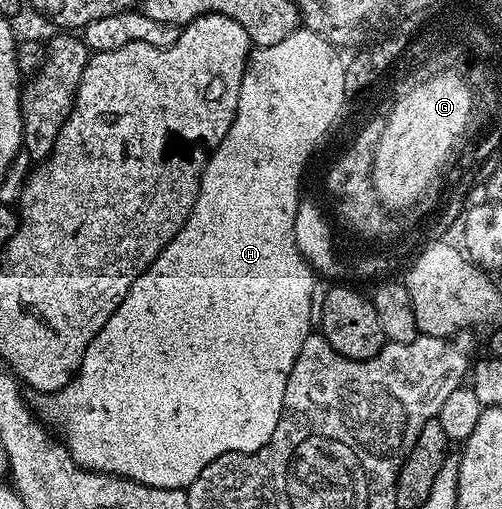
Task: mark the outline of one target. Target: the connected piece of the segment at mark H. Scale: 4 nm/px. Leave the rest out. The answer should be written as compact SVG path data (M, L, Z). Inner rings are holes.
M298 26L281 42L254 47L250 51L231 130L227 130L223 142L219 142L217 149L209 155L209 161L201 175L197 201L183 230L179 230L173 241L151 261L149 269L135 278L127 298L119 302L115 314L107 318L103 330L99 330L97 337L87 346L87 354L83 354L83 362L69 385L42 399L45 401L39 407L40 419L60 433L66 450L80 468L86 468L88 472L106 472L108 476L121 476L124 480L134 480L143 486L187 490L191 482L195 482L195 478L199 478L199 474L203 474L203 470L211 466L211 462L215 462L215 458L232 452L254 452L267 446L271 434L275 434L275 426L279 426L281 412L285 409L283 394L287 390L291 366L295 366L295 358L299 358L299 350L303 350L303 342L310 336L315 323L309 318L309 274L301 272L301 256L297 256L293 248L293 195L295 174L301 168L301 160L287 152L281 152L269 140L269 128L297 128L297 138L311 146L319 130L324 129L325 123L332 119L340 105L341 94L344 92L341 82L347 71L346 61L341 61L341 56L342 53L331 42L327 42L327 38L304 26Z

